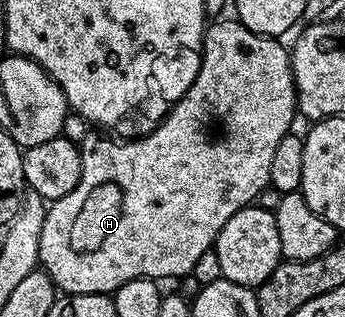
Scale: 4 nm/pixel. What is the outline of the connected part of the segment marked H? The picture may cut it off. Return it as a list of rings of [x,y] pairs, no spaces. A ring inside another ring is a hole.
[[[216,18],[215,23],[203,32],[203,56],[197,77],[193,85],[175,102],[175,106],[168,111],[159,126],[151,130],[148,135],[141,135],[126,141],[116,141],[114,138],[102,139],[99,135],[87,135],[81,142],[81,177],[77,185],[65,197],[54,200],[48,206],[45,217],[45,229],[41,229],[41,245],[39,246],[38,266],[46,271],[47,276],[54,281],[60,292],[68,295],[111,295],[118,287],[125,285],[125,281],[134,279],[175,279],[192,274],[194,267],[203,259],[203,254],[210,252],[215,245],[215,238],[221,233],[225,221],[233,217],[243,207],[250,207],[263,190],[268,190],[271,178],[269,168],[273,162],[273,152],[281,137],[285,137],[292,130],[291,122],[297,119],[297,100],[295,97],[295,78],[291,72],[291,57],[288,48],[282,47],[278,38],[269,35],[253,33],[239,22],[238,18]]]

